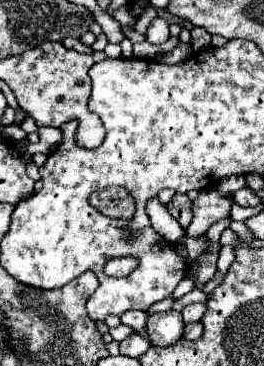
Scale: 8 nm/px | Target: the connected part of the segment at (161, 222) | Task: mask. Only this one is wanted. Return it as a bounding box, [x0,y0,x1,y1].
[148,198,184,242]

